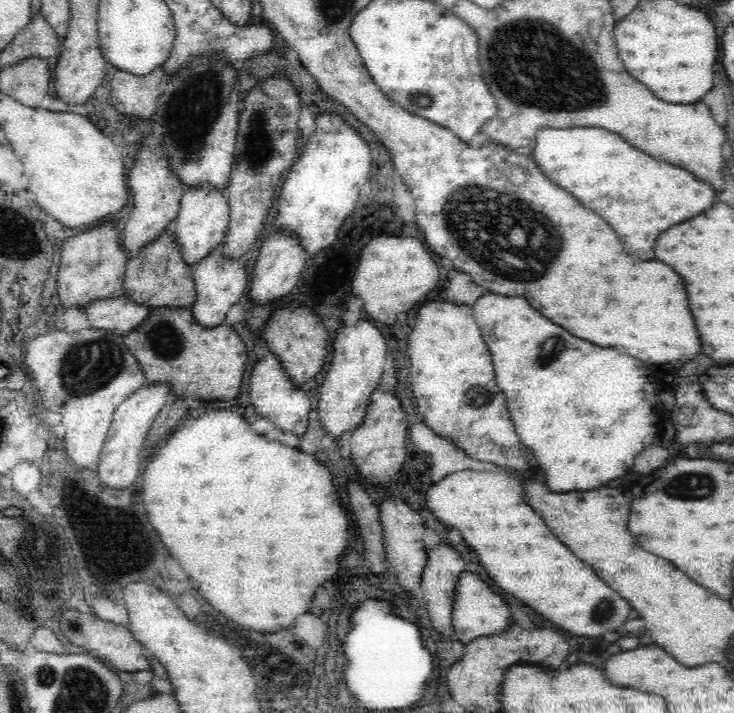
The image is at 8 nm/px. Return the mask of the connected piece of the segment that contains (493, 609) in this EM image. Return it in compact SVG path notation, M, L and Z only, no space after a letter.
M464 570L458 576L458 582L454 586L452 616L450 616L451 625L454 627L453 633L458 637L458 641L468 645L476 638L505 632L504 630L508 628L512 618L513 616L508 605L504 603L504 599L493 592L478 574Z

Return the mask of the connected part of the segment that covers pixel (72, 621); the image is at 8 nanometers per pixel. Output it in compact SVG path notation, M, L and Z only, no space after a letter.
M76 610L64 612L60 620L59 638L64 644L72 642L80 650L88 650L88 653L96 658L106 658L118 670L124 670L124 672L151 670L148 660L148 657L152 655L151 652L136 640L129 627L100 620L92 612L82 613Z

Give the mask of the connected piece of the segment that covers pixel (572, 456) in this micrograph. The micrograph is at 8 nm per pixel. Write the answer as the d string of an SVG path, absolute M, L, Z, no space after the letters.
M488 292L476 300L472 310L492 352L496 382L506 394L514 428L522 444L534 452L540 468L544 468L552 492L592 491L605 486L609 480L624 476L632 468L634 458L644 448L652 446L654 440L656 444L660 443L664 435L658 434L660 390L654 376L650 376L640 360L630 354L620 354L616 348L596 348L594 344L572 336L530 308L528 300L520 296L508 298Z

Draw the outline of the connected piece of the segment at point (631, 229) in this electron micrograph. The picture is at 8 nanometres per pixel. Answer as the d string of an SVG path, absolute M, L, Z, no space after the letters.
M544 128L535 136L531 156L545 177L560 184L560 188L564 188L566 192L574 194L584 204L584 208L590 208L598 216L608 220L608 224L612 224L618 238L622 240L624 250L640 260L654 260L654 244L660 232L708 210L708 206L712 206L714 200L714 190L710 188L710 184L696 180L684 168L676 168L672 164L654 160L652 156L632 148L622 136L612 134L605 128Z

